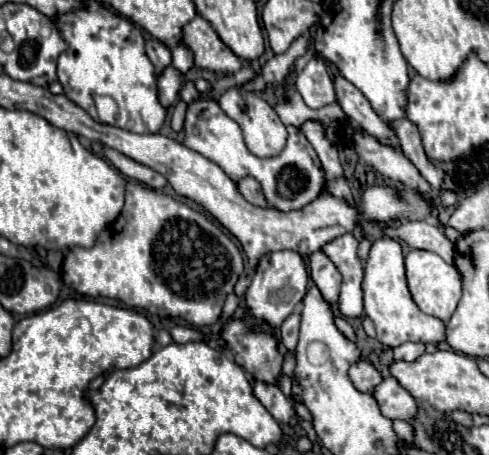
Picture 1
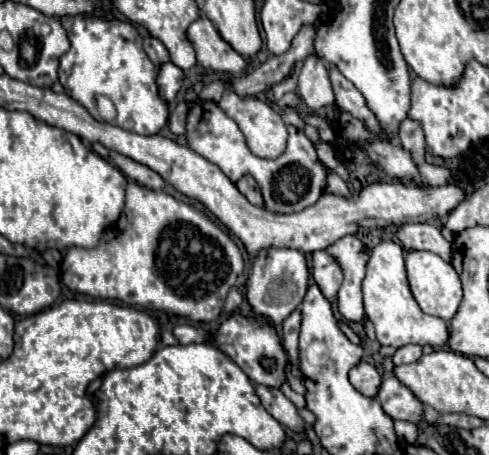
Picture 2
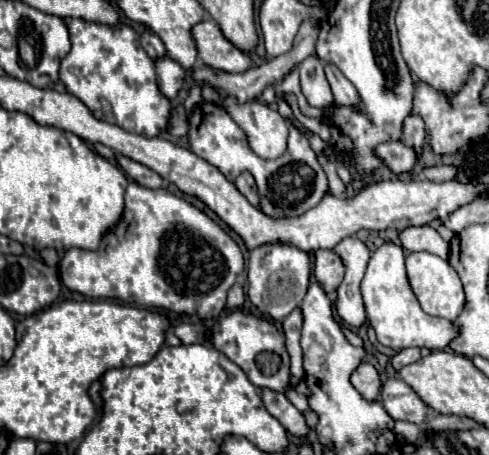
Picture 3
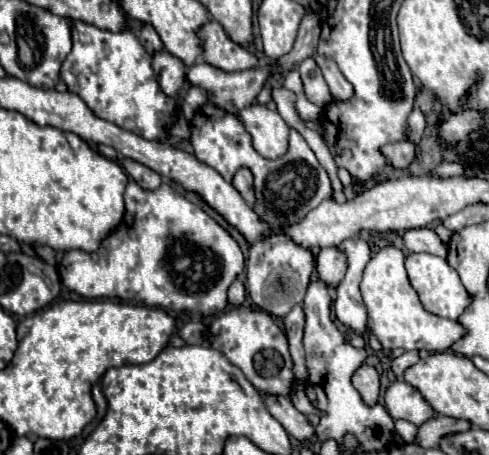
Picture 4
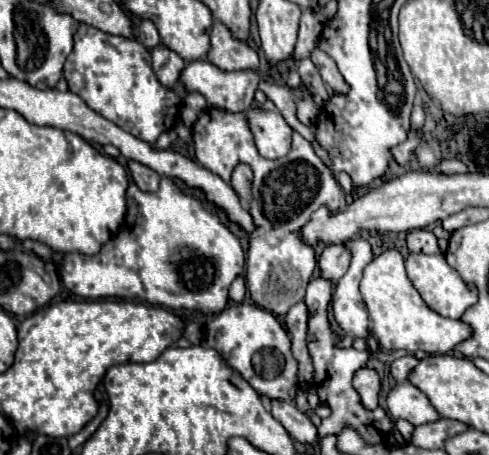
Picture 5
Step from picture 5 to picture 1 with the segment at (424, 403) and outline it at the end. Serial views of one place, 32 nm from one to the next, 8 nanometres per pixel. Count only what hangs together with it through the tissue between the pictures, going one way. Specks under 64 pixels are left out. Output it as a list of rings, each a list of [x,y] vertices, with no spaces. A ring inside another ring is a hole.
[[[392,376],[382,380],[382,384],[374,392],[374,398],[378,400],[384,416],[392,420],[414,420],[420,410],[420,404],[414,400],[414,396],[406,388],[402,388]]]

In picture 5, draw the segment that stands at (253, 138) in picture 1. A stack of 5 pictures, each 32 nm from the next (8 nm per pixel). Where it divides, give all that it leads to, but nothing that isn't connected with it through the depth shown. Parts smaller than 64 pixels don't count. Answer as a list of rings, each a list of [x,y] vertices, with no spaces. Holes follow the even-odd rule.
[[[252,108],[246,116],[254,132],[256,148],[264,158],[276,160],[290,152],[294,130],[280,116],[280,112],[262,112],[260,108]]]

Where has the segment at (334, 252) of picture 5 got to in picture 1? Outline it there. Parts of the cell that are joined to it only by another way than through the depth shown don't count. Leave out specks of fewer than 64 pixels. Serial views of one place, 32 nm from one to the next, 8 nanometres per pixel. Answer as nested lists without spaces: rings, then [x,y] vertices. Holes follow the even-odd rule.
[[[322,250],[314,252],[310,256],[310,276],[312,276],[314,284],[318,286],[318,290],[322,292],[326,302],[338,300],[342,276],[340,276],[340,270],[336,268],[336,264]]]

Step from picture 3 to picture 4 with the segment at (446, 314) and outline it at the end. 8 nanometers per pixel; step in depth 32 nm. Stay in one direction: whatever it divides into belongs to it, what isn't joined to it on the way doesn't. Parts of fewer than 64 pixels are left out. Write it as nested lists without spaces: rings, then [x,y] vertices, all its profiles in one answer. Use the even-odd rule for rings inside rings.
[[[410,254],[406,258],[406,272],[408,272],[410,284],[414,286],[414,290],[420,296],[420,302],[432,314],[438,314],[438,316],[444,316],[444,318],[450,318],[450,320],[458,320],[460,314],[472,304],[472,296],[466,292],[458,272],[452,266],[448,266],[448,262],[440,256]]]

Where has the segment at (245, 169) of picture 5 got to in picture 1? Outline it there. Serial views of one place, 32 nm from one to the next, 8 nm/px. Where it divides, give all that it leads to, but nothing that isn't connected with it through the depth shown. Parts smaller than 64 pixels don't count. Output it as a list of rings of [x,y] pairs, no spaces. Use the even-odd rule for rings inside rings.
[[[246,176],[246,178],[242,178],[240,182],[238,182],[238,190],[242,192],[242,196],[250,202],[250,204],[254,204],[254,206],[266,206],[264,204],[264,194],[260,192],[260,184],[256,184],[256,180],[252,178],[252,176]]]

